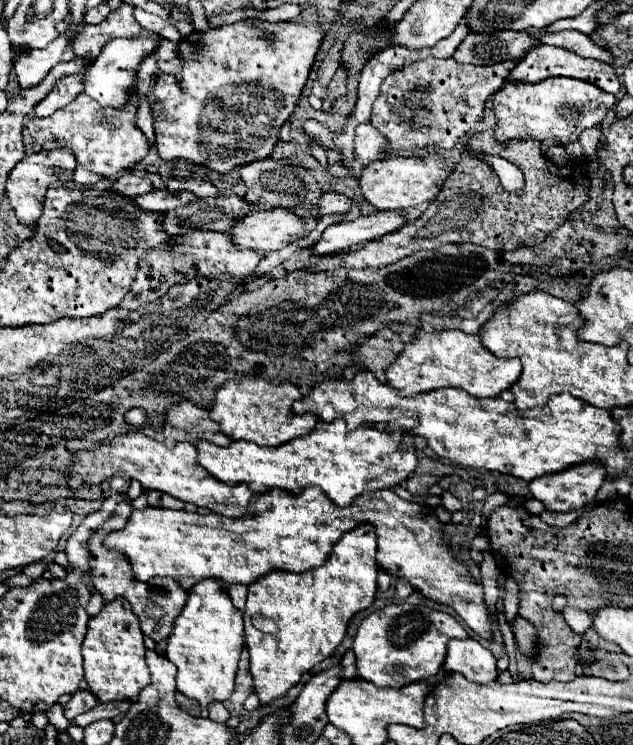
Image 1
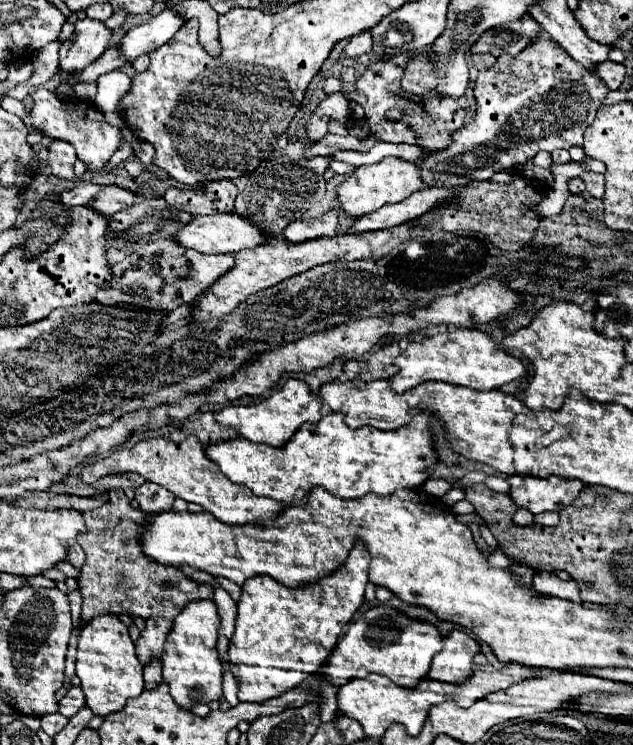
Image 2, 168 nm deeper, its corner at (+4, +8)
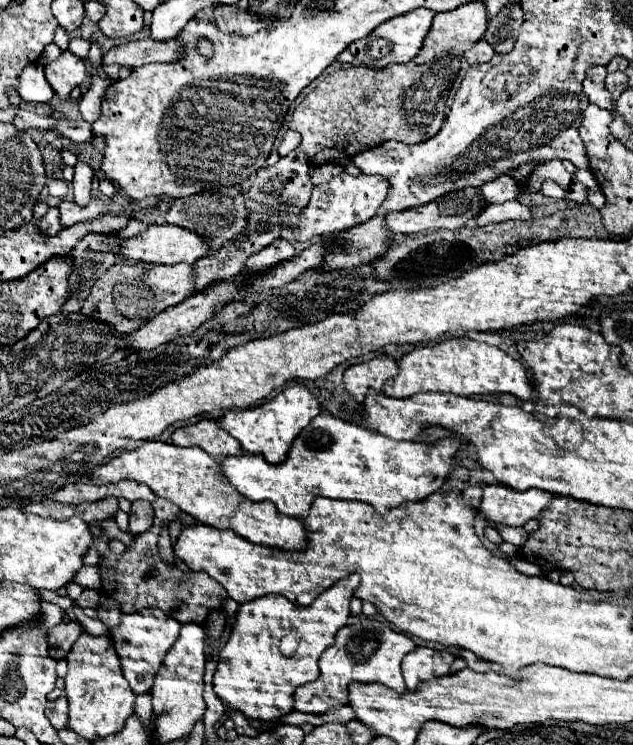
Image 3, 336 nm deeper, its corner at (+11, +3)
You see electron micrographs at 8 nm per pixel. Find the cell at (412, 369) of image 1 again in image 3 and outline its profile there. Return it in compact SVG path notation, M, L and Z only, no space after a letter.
M452 337L436 345L416 347L398 361L400 373L384 385L384 395L406 399L416 393L452 393L460 397L484 393L510 393L520 401L534 401L536 393L530 385L526 369L520 361L506 355L502 349L472 341L468 337Z

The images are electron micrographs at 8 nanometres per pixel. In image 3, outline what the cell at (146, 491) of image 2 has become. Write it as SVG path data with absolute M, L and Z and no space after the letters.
M136 501L132 503L132 511L130 511L130 535L136 537L144 531L150 529L152 525L152 503L144 503L144 501Z

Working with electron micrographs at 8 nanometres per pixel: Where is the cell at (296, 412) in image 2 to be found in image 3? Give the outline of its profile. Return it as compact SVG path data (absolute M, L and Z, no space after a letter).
M290 385L282 393L278 393L272 401L266 401L262 405L242 409L242 411L228 411L220 425L240 441L242 449L252 455L264 455L268 463L282 463L292 447L292 441L298 437L298 433L320 413L320 403L316 397L308 391L304 385Z

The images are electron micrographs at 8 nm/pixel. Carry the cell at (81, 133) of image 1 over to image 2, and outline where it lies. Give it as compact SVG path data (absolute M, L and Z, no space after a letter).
M39 88L31 94L33 108L29 112L29 120L35 128L39 128L47 138L57 138L73 144L77 158L85 162L87 170L99 170L103 168L109 158L119 150L123 144L123 134L119 128L111 126L103 112L95 106L95 102L83 102L83 100L63 100L55 92L49 92L45 88Z

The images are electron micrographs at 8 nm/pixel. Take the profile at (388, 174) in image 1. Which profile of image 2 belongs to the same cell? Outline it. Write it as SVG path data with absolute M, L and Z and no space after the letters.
M387 156L377 164L371 166L359 166L339 188L339 202L341 202L341 210L345 210L349 216L359 218L363 214L375 212L377 208L381 208L383 204L391 202L401 202L405 198L409 198L413 192L423 188L423 180L421 180L421 168L415 162L403 160L403 158L395 158L395 156Z

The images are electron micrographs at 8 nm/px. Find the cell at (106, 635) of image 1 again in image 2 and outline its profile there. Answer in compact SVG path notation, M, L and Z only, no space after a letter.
M117 614L95 616L85 624L77 644L77 676L81 678L87 706L101 716L121 710L127 698L135 698L143 692L143 664L135 654L135 642L129 636L129 628Z

